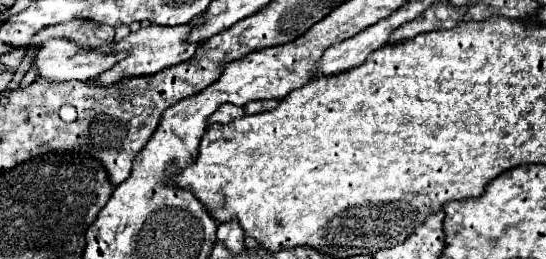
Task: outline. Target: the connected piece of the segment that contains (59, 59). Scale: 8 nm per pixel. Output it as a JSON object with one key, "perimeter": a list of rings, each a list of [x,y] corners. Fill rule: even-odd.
{"perimeter":[[[48,40],[40,46],[36,56],[32,58],[30,68],[36,70],[36,76],[46,78],[50,82],[66,82],[66,80],[92,80],[94,76],[100,76],[106,72],[106,68],[112,68],[118,60],[122,60],[124,54],[104,54],[102,50],[84,50],[74,42],[68,40]]]}

